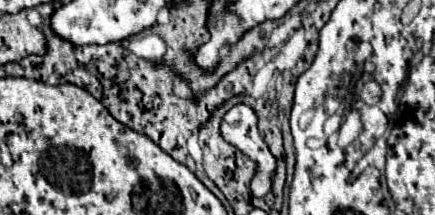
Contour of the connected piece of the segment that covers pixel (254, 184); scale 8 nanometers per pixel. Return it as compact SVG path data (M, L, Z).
M247 105L233 107L221 125L221 135L225 141L235 145L251 161L255 161L255 177L251 179L251 191L255 197L264 197L271 191L273 175L277 169L277 157L269 151L267 143L257 131L257 115Z

